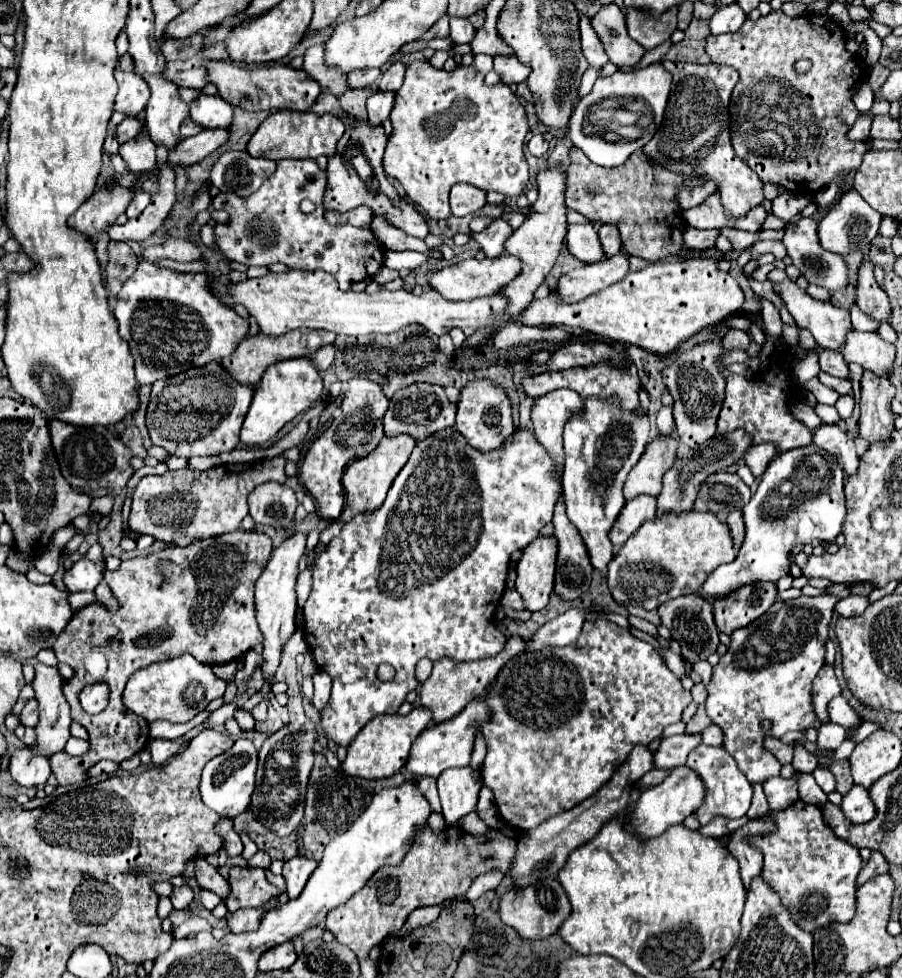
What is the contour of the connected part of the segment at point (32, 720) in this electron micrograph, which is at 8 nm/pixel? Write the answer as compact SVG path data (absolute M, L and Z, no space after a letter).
M29 700L21 712L21 722L23 726L37 726L39 722L39 710L37 710L37 700Z

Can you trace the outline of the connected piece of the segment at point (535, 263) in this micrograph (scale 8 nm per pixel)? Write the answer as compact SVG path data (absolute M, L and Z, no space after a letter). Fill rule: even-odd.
M561 164L551 166L547 170L541 170L537 174L537 186L539 186L539 200L531 206L527 220L511 234L511 238L505 244L505 252L519 256L523 260L521 274L509 282L501 292L509 298L509 314L517 314L523 310L531 300L539 284L545 280L549 270L553 268L559 250L563 246L565 234L567 234L567 206L565 206L565 190L567 190L567 172Z

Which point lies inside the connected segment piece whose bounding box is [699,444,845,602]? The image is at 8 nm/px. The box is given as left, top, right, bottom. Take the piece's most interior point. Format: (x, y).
(799, 499)

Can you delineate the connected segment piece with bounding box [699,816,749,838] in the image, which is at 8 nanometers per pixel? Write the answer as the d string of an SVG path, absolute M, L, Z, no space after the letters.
M743 816L739 820L725 820L725 818L717 818L713 820L711 824L707 826L701 826L701 834L705 836L715 836L715 838L721 838L721 836L731 836L737 828L741 828L745 822L749 820L749 816Z

